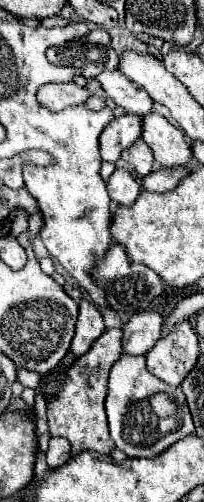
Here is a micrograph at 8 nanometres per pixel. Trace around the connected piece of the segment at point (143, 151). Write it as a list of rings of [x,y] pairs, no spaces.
[[[138,140],[138,144],[132,144],[130,148],[126,148],[122,152],[122,160],[140,176],[146,176],[146,174],[152,172],[154,158],[152,158],[148,144],[142,142],[142,140]]]

